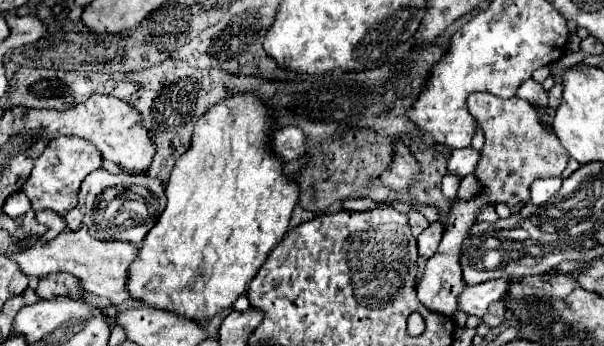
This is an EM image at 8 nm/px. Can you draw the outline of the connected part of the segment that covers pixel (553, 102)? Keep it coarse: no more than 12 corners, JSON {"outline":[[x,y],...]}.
{"outline":[[555,83],[548,92],[548,106],[558,108],[563,86]]}

